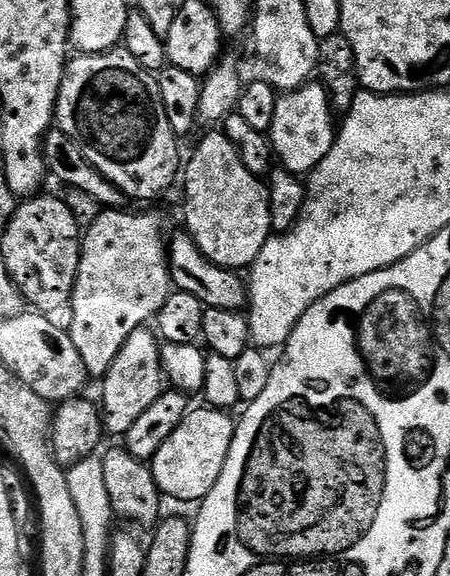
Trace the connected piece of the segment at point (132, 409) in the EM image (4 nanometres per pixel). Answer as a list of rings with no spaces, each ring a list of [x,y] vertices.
[[[150,327],[139,328],[129,334],[129,342],[117,354],[113,366],[107,375],[102,377],[103,404],[101,403],[102,426],[108,433],[119,438],[126,437],[129,426],[157,402],[157,398],[165,391],[165,377],[161,360],[161,340]]]

